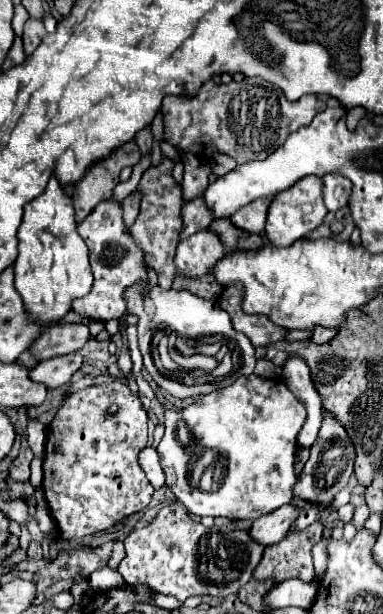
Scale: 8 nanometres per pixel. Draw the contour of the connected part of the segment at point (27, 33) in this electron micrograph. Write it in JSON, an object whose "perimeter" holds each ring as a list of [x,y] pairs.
{"perimeter":[[[29,19],[25,23],[25,29],[23,29],[23,47],[25,47],[25,53],[31,55],[37,45],[41,43],[41,39],[47,35],[45,27],[43,27],[43,21],[39,19]]]}

